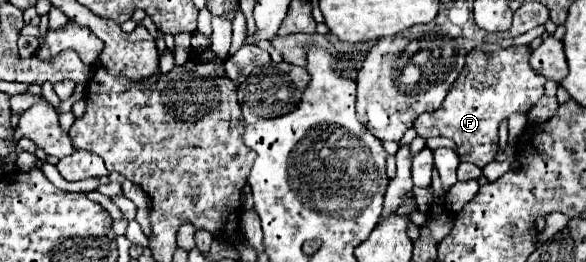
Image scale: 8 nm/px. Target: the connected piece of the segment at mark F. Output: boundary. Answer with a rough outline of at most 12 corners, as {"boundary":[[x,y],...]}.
{"boundary":[[482,42],[420,138],[456,142],[480,168],[498,126],[528,114],[546,78],[530,46]]}

